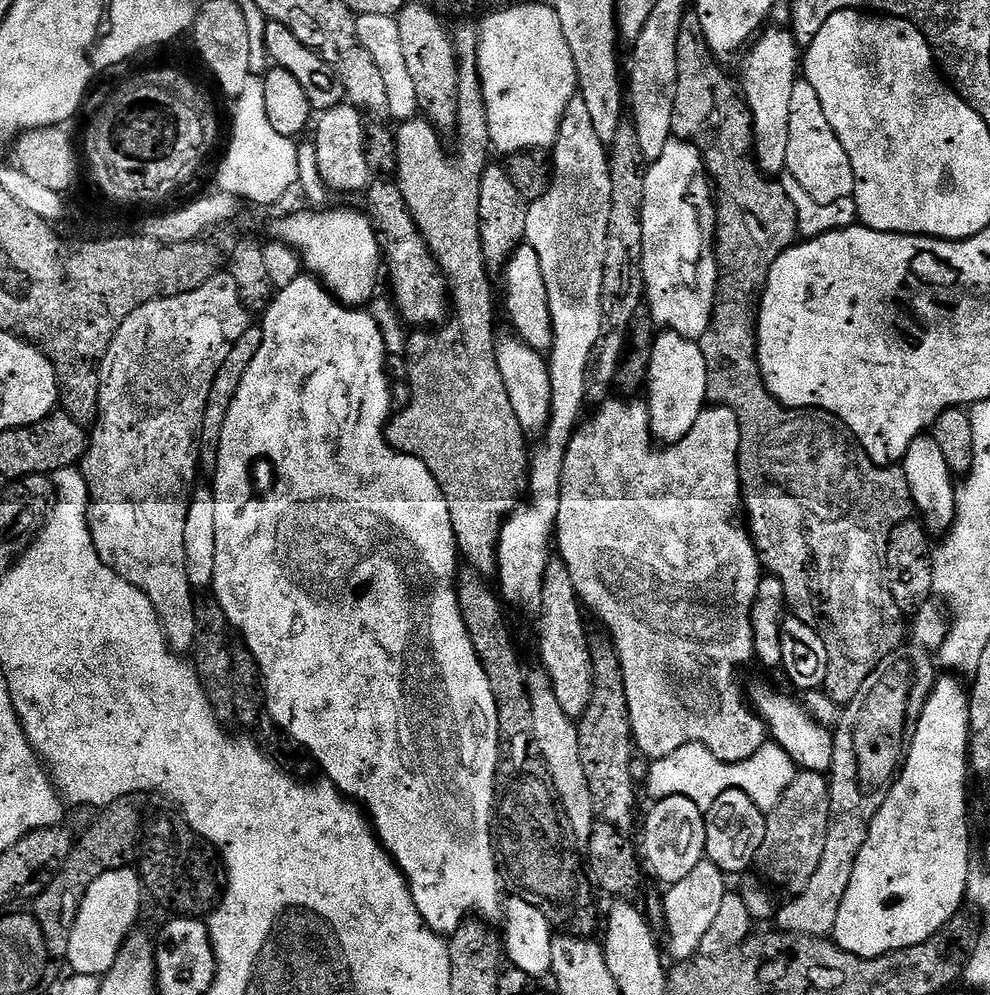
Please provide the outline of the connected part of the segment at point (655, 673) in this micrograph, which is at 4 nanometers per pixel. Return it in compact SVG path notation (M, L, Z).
M608 398L599 405L600 408L596 412L593 420L585 419L572 433L572 440L568 443L568 449L564 455L564 469L562 470L562 486L560 487L560 505L558 506L558 518L556 519L556 531L554 533L554 544L560 552L559 559L563 560L570 582L574 582L574 590L580 595L581 605L589 613L596 612L596 616L602 623L608 627L610 643L615 648L618 658L620 659L620 669L622 670L622 682L626 690L626 702L628 703L628 717L630 718L630 726L632 727L632 738L635 747L644 756L648 756L649 761L661 760L666 758L666 754L674 754L674 750L678 750L687 744L701 744L706 746L706 750L710 750L710 754L714 754L714 758L718 758L727 764L734 762L742 762L748 760L756 754L761 746L769 739L770 733L763 720L756 715L751 703L746 699L746 692L740 689L740 667L743 664L753 663L756 651L754 650L754 626L752 625L752 607L756 601L758 594L758 586L762 579L762 565L760 563L759 552L756 545L752 541L752 537L748 530L736 520L737 514L740 514L742 508L742 497L740 495L740 420L734 414L734 410L722 408L719 406L705 407L704 413L698 418L698 422L694 422L694 430L690 430L690 434L686 434L686 438L682 438L677 444L669 444L667 446L657 446L654 443L652 435L652 423L650 422L650 414L648 413L647 403L640 398L620 398L624 400L614 400Z

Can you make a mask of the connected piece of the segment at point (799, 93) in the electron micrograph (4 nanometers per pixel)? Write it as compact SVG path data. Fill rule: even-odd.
M797 79L794 91L790 94L790 142L786 142L786 171L794 176L802 189L810 194L814 201L824 203L835 202L840 198L852 198L854 190L854 166L850 166L850 158L846 158L846 150L842 150L842 142L838 142L838 138L834 134L834 130L830 130L830 122L826 122L826 113L822 111L822 102L818 98L818 93L814 90L814 86L810 86L810 82L806 79Z

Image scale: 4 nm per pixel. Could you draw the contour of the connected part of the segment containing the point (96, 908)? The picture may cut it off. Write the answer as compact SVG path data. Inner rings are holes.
M131 867L110 870L106 874L102 874L102 878L98 878L90 886L90 890L86 890L86 898L82 898L80 909L76 915L74 930L70 930L70 946L66 964L69 969L72 968L71 971L75 975L97 978L108 975L108 971L114 966L126 938L131 936L139 925L136 923L140 920L140 907L144 904L144 896L146 900L146 889L141 881L140 873Z

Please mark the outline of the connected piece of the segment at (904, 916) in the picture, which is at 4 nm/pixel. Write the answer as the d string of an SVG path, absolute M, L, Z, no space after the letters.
M944 674L932 687L930 698L910 734L903 765L888 792L882 810L870 826L866 846L854 862L846 898L838 906L838 922L834 939L844 952L866 958L885 956L918 942L926 942L950 918L961 911L960 903L966 900L968 865L973 859L972 840L968 837L968 776L970 777L970 692L959 684L955 675Z

